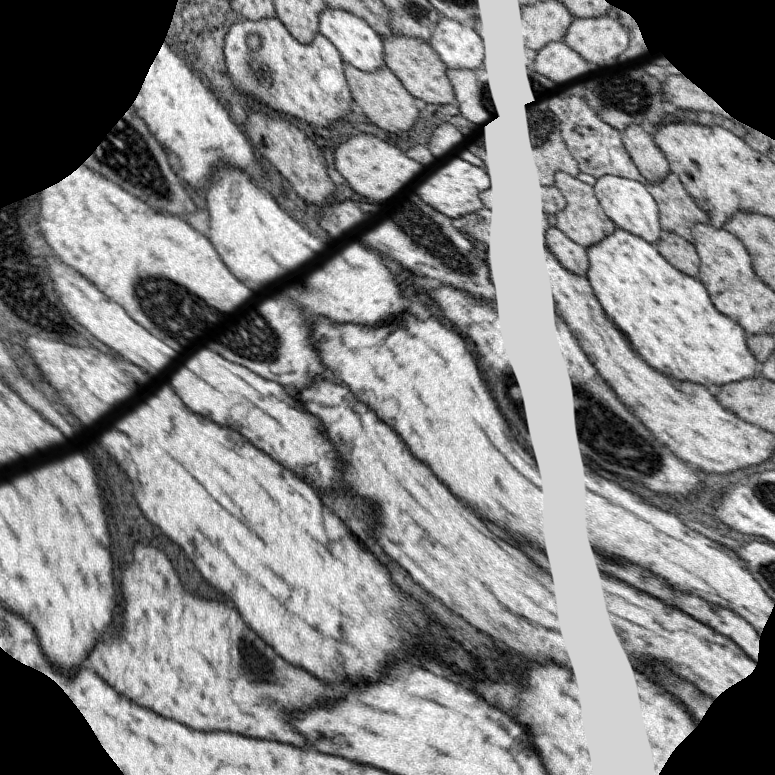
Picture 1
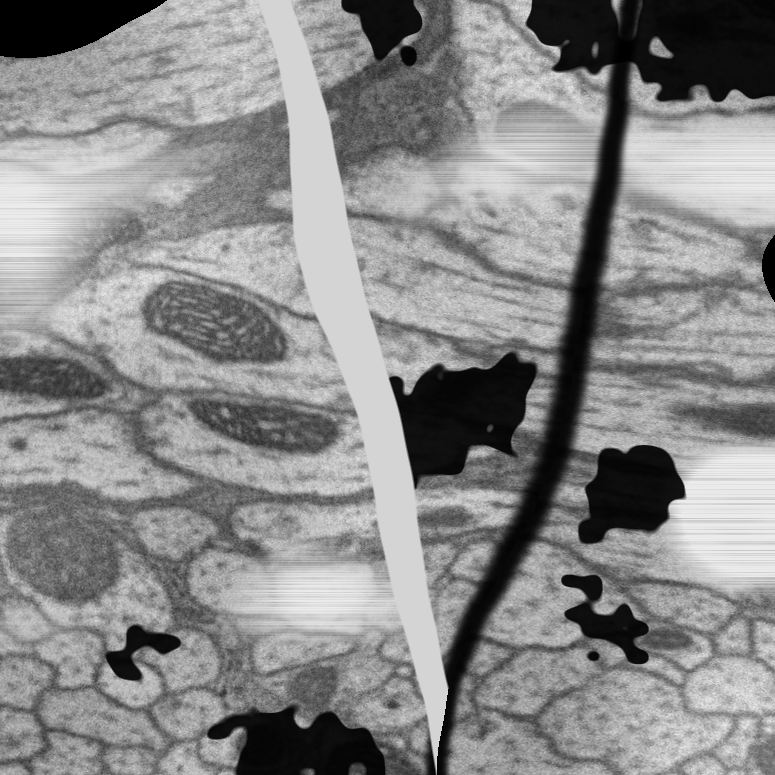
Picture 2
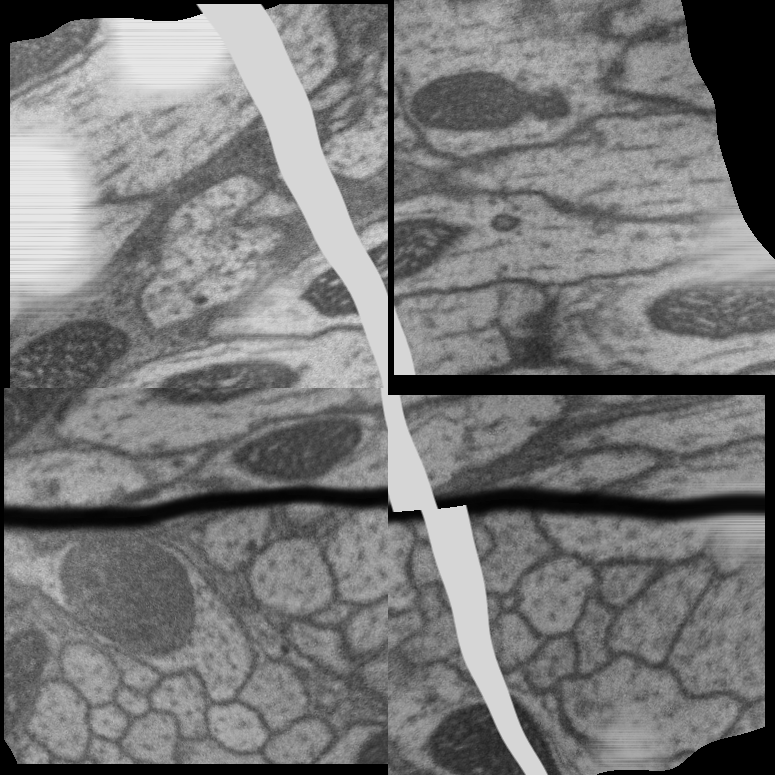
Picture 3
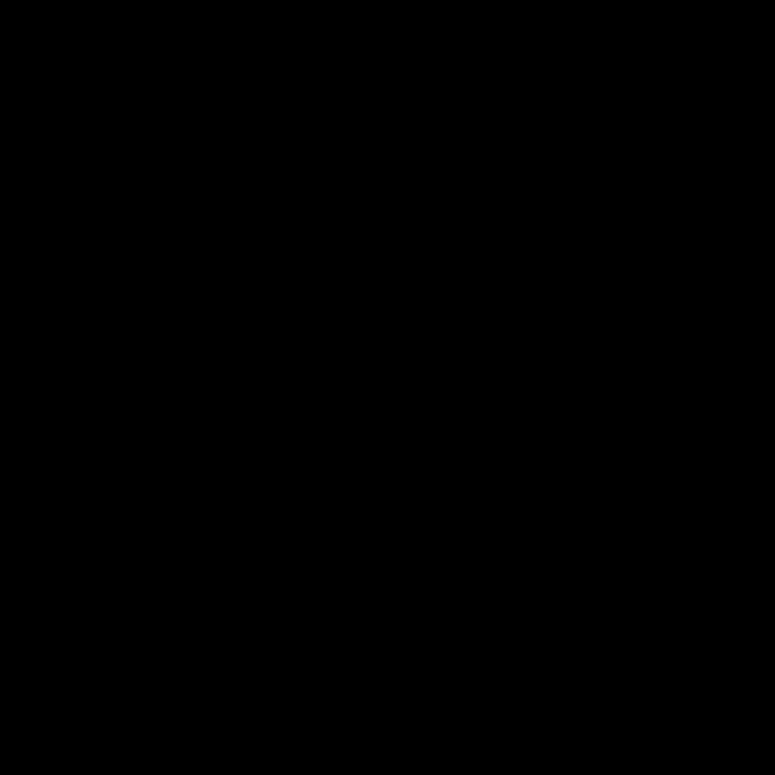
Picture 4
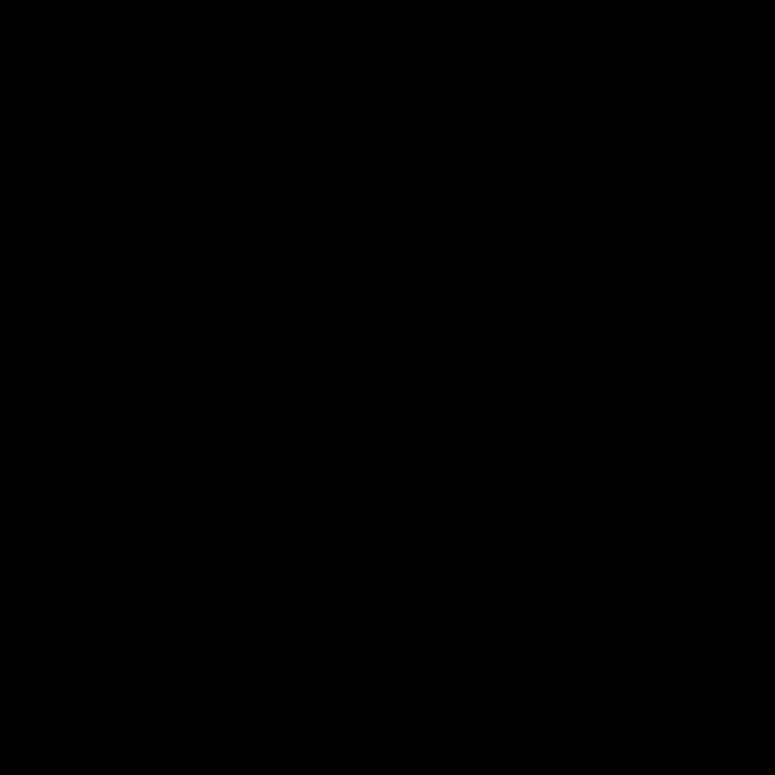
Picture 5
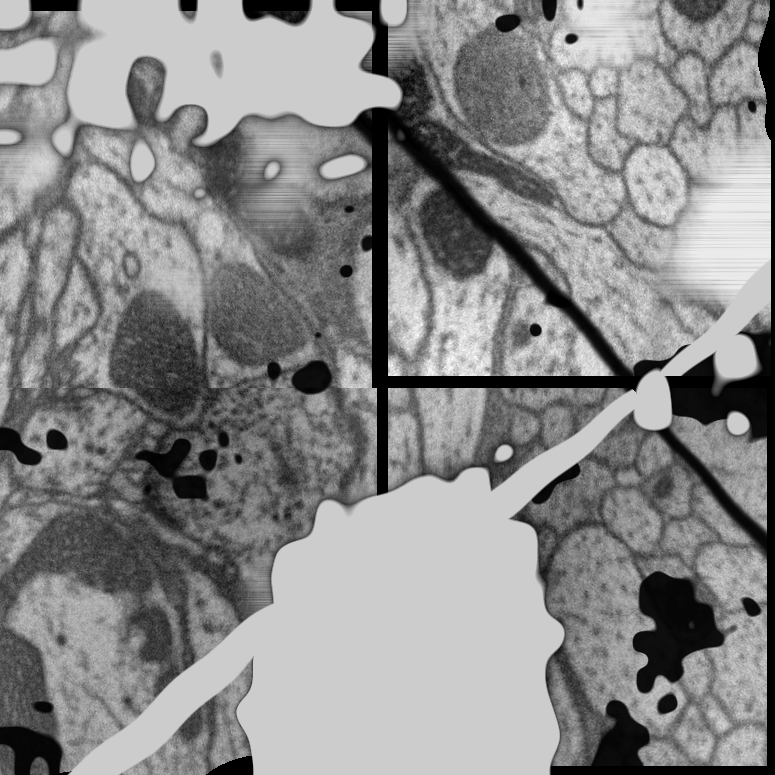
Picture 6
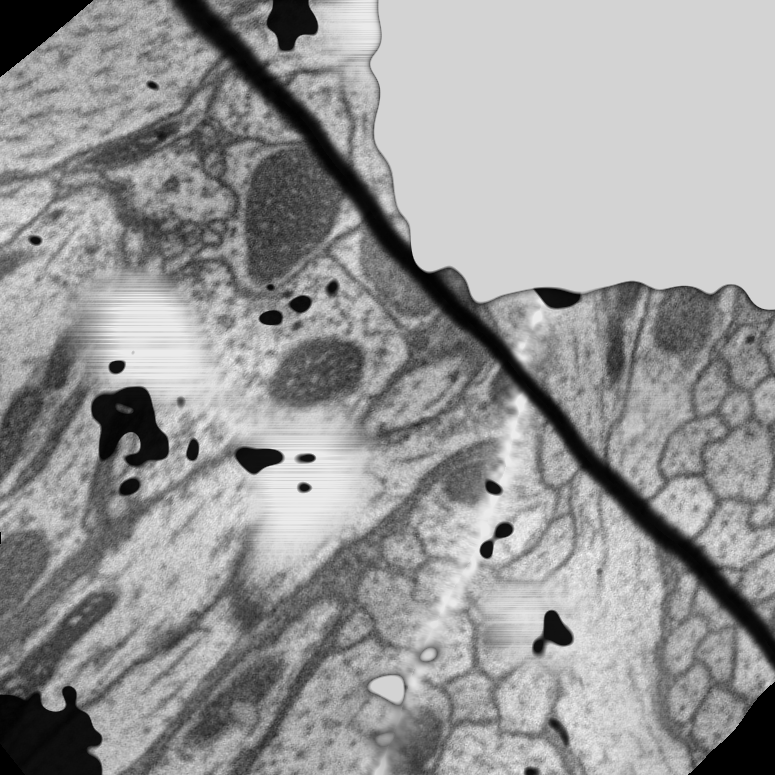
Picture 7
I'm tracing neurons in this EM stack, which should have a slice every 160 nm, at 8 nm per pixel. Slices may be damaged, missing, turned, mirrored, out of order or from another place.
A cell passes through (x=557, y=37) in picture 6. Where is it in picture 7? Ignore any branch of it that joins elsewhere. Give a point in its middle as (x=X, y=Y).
(x=742, y=351)

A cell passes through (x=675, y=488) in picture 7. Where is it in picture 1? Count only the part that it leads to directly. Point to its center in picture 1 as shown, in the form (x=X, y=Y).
(x=357, y=42)

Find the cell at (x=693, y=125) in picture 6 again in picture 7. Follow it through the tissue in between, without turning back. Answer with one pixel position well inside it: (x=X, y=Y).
(x=730, y=541)

